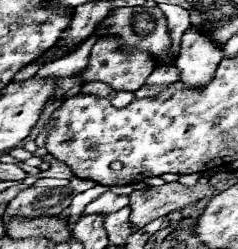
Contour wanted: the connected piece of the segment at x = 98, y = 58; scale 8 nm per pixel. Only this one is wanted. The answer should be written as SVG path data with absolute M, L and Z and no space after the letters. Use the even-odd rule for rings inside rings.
M104 36L104 40L96 40L88 66L80 78L82 82L106 82L114 90L136 92L154 68L156 60L150 52L120 52L120 48L116 48L116 40L112 40L112 36Z

